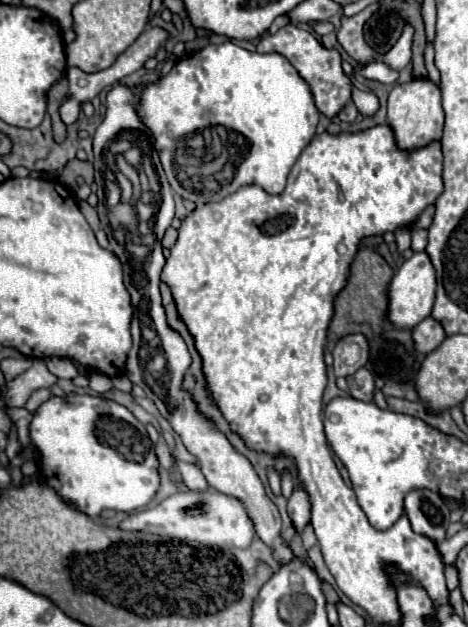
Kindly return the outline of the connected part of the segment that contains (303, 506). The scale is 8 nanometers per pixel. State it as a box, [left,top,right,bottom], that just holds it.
[287,487,309,533]

